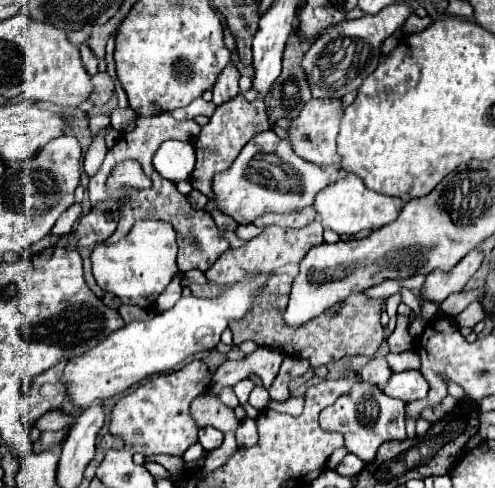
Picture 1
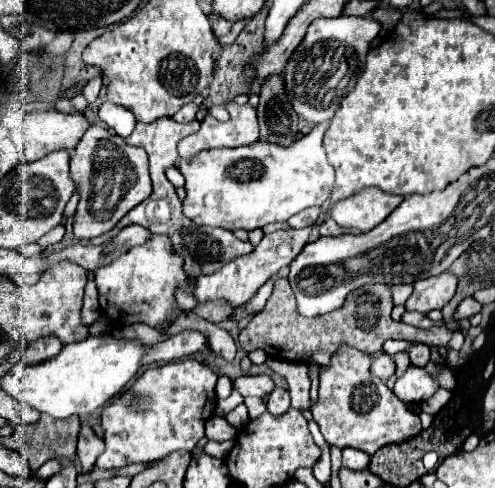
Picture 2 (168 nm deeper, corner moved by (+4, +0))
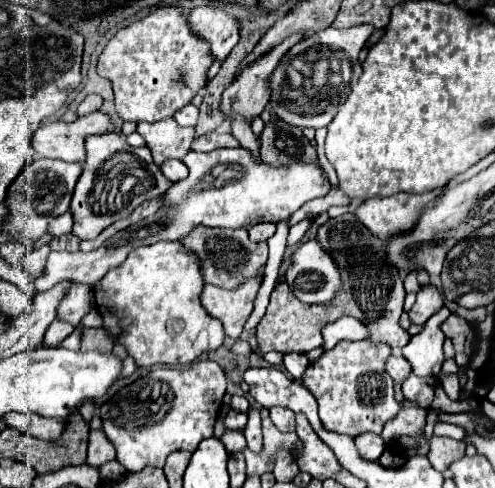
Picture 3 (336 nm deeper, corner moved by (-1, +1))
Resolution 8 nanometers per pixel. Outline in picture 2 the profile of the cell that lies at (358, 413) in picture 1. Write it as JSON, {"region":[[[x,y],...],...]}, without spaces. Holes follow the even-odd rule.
{"region":[[[342,344],[332,354],[330,364],[320,368],[318,400],[312,404],[310,412],[328,444],[358,448],[372,456],[386,444],[400,444],[414,438],[422,432],[422,426],[418,414],[410,412],[380,378],[370,374],[370,364],[370,354]]]}

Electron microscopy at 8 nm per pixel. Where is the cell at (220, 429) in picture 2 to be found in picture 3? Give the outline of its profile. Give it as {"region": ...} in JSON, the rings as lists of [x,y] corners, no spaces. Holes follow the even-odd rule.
{"region":[[[231,409],[231,411],[225,415],[223,425],[225,425],[227,431],[239,431],[239,429],[243,429],[243,427],[247,425],[247,415],[245,415],[245,413],[237,413],[237,411]]]}

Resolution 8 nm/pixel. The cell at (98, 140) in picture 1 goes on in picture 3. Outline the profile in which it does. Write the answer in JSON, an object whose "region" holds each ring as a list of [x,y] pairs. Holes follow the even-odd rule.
{"region":[[[67,211],[67,213],[63,213],[57,221],[53,221],[53,225],[49,227],[49,233],[51,233],[53,237],[59,237],[59,235],[63,235],[63,233],[69,233],[69,231],[71,231],[71,225],[73,225],[73,215]]]}

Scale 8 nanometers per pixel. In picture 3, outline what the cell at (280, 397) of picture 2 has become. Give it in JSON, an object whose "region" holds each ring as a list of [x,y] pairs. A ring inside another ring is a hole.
{"region":[[[271,407],[271,421],[275,423],[277,429],[281,431],[293,431],[295,429],[295,413],[291,409],[281,409],[281,407]]]}

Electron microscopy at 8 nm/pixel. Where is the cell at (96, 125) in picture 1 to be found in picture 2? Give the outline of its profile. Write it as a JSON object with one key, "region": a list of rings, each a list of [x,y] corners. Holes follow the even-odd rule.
{"region":[[[90,126],[74,148],[70,176],[80,194],[80,202],[74,214],[74,236],[80,240],[90,240],[112,230],[124,214],[146,200],[152,192],[148,154],[142,148],[132,148],[102,126]]]}

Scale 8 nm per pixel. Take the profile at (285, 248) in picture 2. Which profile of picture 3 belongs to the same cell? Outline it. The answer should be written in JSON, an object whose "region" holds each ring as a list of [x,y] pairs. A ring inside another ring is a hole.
{"region":[[[263,269],[255,279],[241,283],[241,287],[233,291],[227,291],[215,285],[203,287],[201,305],[205,307],[207,313],[211,313],[211,317],[223,323],[223,329],[231,339],[239,339],[245,327],[245,321],[253,311],[253,303],[261,287],[261,281],[263,281]]]}

